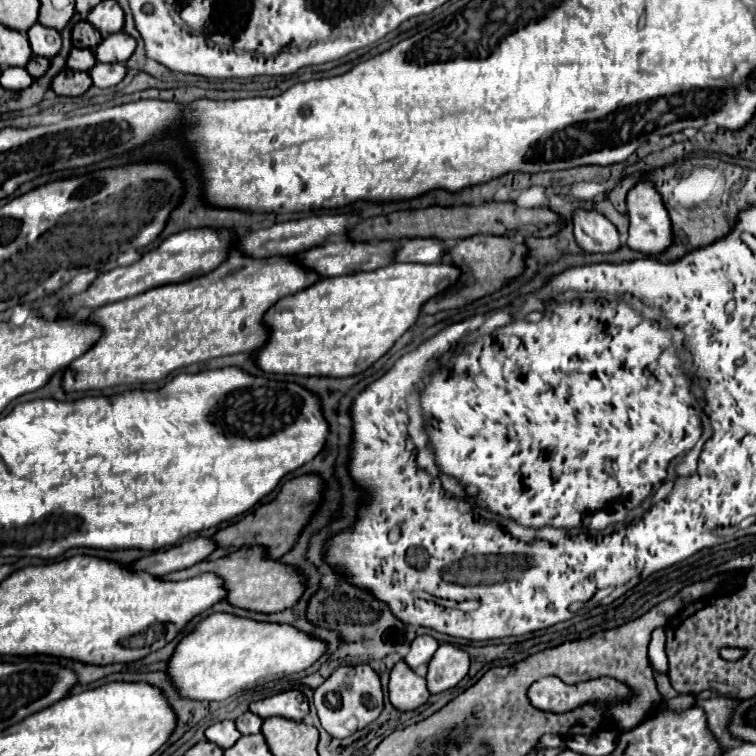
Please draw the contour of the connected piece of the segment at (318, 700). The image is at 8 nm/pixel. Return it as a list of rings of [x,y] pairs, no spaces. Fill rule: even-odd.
[[[370,665],[338,667],[318,689],[314,689],[314,707],[322,727],[336,739],[354,735],[354,731],[370,725],[384,709],[384,693],[378,673]]]

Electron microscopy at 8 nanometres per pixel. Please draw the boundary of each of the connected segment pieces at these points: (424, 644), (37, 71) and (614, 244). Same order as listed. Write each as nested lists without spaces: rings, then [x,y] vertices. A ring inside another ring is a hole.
[[[420,635],[412,641],[412,649],[410,649],[410,653],[406,655],[404,661],[412,669],[416,669],[418,665],[428,663],[432,659],[432,655],[436,653],[436,649],[438,649],[438,641],[432,635]]]
[[[32,57],[30,63],[26,65],[26,69],[30,71],[30,75],[34,79],[38,79],[38,77],[42,77],[50,69],[50,61],[48,59],[40,59],[40,57]]]
[[[596,211],[574,213],[574,237],[586,253],[614,253],[622,247],[618,229]]]

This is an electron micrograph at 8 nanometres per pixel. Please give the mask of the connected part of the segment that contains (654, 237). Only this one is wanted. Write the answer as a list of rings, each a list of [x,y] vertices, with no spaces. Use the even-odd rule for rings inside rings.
[[[642,181],[628,193],[630,235],[626,245],[644,255],[658,255],[672,245],[672,221],[652,183]]]

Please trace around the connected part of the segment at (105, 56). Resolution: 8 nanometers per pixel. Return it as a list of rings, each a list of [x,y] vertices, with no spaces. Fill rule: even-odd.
[[[124,31],[108,35],[96,47],[96,59],[100,63],[126,63],[136,49],[136,39]]]

